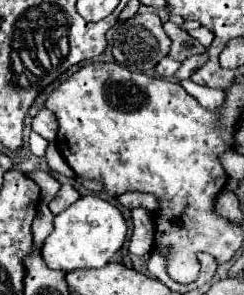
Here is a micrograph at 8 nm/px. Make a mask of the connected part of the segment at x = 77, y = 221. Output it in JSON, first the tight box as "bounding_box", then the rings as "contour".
{"bounding_box":[41,195,127,273],"contour":[[[85,195],[55,217],[53,233],[45,239],[41,255],[45,259],[45,265],[63,273],[75,269],[99,269],[107,265],[111,257],[121,249],[125,237],[127,237],[127,223],[119,213],[119,209],[109,201],[103,201],[101,197]]]}

